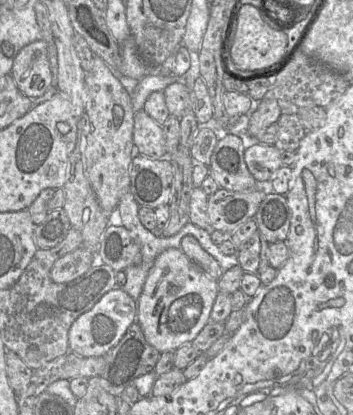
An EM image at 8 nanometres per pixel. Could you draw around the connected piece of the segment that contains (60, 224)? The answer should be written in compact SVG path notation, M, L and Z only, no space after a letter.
M63 208L49 211L44 221L35 225L36 246L41 249L55 247L65 238L71 227L69 217Z

